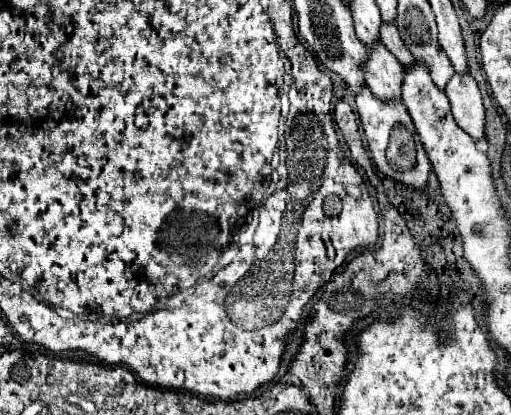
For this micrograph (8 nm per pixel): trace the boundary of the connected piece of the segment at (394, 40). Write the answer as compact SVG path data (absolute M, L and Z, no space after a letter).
M381 22L379 34L381 34L383 44L397 56L397 60L399 60L401 64L411 64L413 56L411 56L411 52L407 50L407 46L403 44L403 40L401 40L401 36L399 36L399 32L397 32L397 26L395 26L393 22Z

